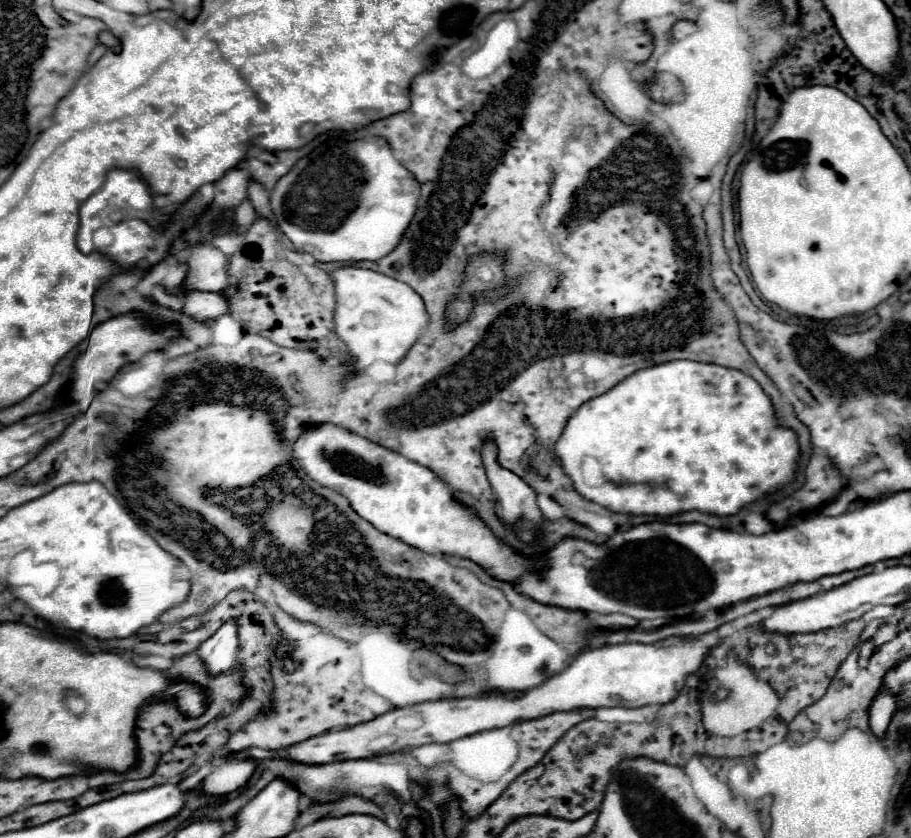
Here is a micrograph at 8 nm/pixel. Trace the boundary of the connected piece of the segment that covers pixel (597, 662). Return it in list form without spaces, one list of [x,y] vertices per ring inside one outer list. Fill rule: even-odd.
[[[671,636],[655,644],[613,644],[581,652],[563,672],[549,678],[537,688],[523,692],[521,696],[505,694],[487,694],[475,698],[455,698],[455,700],[437,700],[421,702],[407,708],[395,708],[373,722],[359,724],[353,728],[333,730],[299,744],[293,744],[281,756],[283,760],[301,762],[301,764],[329,764],[339,760],[357,760],[371,758],[375,754],[397,752],[407,746],[421,744],[447,744],[477,732],[505,728],[515,722],[535,720],[555,712],[571,712],[581,708],[639,708],[647,704],[665,704],[671,702],[681,688],[685,686],[685,676],[701,668],[709,644],[693,636]],[[409,718],[409,726],[405,720]]]

